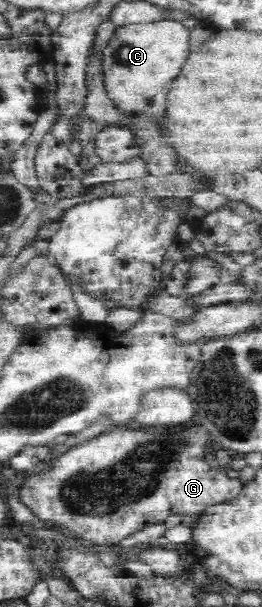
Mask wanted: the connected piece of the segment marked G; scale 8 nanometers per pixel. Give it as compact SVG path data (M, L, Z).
M187 422L172 425L171 427L143 427L135 424L131 426L116 425L108 431L98 434L91 440L82 441L52 462L52 465L46 471L29 477L19 489L21 502L25 504L24 506L28 506L34 515L46 521L48 526L60 524L62 527L66 527L71 532L76 533L78 537L92 542L92 544L99 544L105 548L114 550L118 546L118 542L122 542L124 538L128 538L128 536L132 536L132 534L136 534L140 530L146 530L150 526L162 524L172 514L202 516L206 512L206 509L209 509L211 506L230 502L241 493L244 486L242 482L229 478L226 470L217 471L216 468L211 468L210 464L206 462L206 454L210 453L210 450L208 450L210 436L211 434L208 432L208 429L202 423L189 424Z

